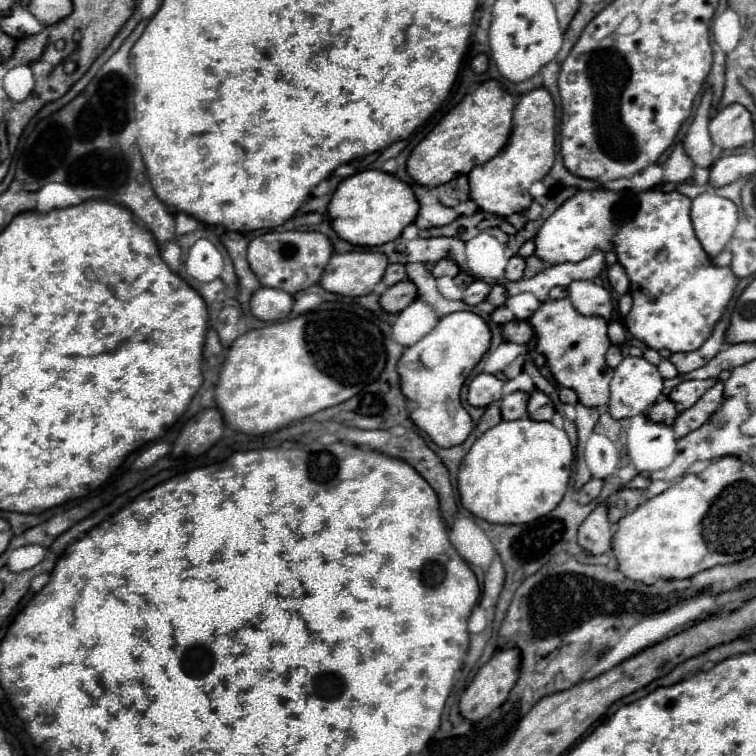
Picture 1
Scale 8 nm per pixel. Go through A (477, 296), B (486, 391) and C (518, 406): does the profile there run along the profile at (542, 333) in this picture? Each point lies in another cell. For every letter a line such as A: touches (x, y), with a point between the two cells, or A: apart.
A: apart
B: apart
C: apart

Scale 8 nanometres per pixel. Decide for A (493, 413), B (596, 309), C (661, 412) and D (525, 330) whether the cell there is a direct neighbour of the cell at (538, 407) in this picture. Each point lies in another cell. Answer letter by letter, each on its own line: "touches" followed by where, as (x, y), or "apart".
A: apart
B: apart
C: apart
D: apart

